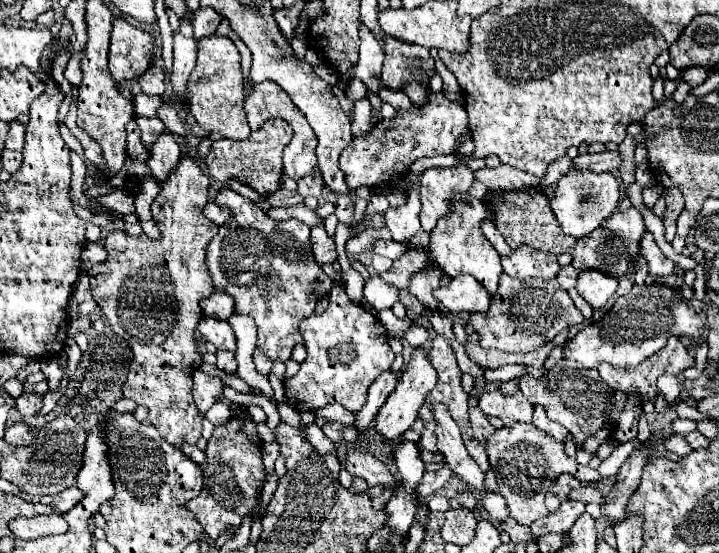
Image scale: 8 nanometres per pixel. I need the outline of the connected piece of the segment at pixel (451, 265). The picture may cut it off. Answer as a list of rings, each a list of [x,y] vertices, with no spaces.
[[[469,193],[457,195],[455,197],[455,209],[449,215],[445,215],[443,219],[439,219],[437,227],[431,231],[429,251],[431,251],[433,259],[451,277],[455,277],[459,273],[469,273],[489,291],[491,297],[495,297],[497,295],[497,287],[499,287],[499,277],[501,277],[503,269],[501,269],[499,253],[495,251],[495,247],[485,239],[485,235],[479,229],[479,223],[485,217],[487,217],[487,207],[483,205],[481,199],[471,197]]]

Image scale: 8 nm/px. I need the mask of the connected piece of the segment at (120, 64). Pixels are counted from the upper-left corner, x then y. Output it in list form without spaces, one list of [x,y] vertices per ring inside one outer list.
[[[113,19],[109,71],[117,83],[139,79],[149,69],[155,49],[153,39],[151,31],[137,29],[125,19]]]

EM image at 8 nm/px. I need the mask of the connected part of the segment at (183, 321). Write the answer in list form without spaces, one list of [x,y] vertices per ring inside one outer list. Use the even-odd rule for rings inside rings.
[[[191,157],[181,159],[177,169],[161,185],[159,195],[151,203],[151,217],[161,233],[161,239],[149,239],[145,233],[139,237],[127,237],[123,231],[113,231],[103,241],[107,249],[107,261],[89,269],[93,299],[97,301],[105,319],[109,319],[117,335],[121,335],[123,339],[127,337],[127,343],[133,351],[129,377],[123,385],[123,397],[133,399],[137,405],[145,405],[149,409],[147,421],[171,445],[179,445],[183,441],[197,443],[197,439],[201,437],[201,415],[191,395],[191,371],[197,363],[203,361],[193,337],[193,331],[201,319],[199,301],[213,293],[211,275],[205,265],[205,249],[217,233],[217,225],[209,223],[201,213],[203,205],[207,203],[209,184],[209,177],[201,173]]]

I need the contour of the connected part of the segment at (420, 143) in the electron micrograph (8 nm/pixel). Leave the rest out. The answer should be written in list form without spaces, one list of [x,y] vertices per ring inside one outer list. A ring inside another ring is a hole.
[[[429,93],[429,103],[425,107],[415,107],[411,111],[397,111],[395,119],[377,123],[373,131],[365,137],[353,137],[339,159],[339,167],[345,173],[347,185],[351,189],[359,185],[369,187],[389,187],[397,175],[409,169],[417,157],[453,153],[455,143],[461,133],[467,131],[467,113],[461,103],[449,101],[443,93]]]

